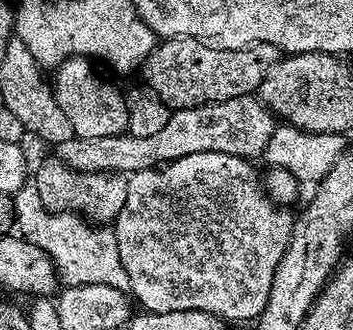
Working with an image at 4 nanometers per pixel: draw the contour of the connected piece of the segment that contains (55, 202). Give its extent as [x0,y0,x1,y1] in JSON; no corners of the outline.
[32,161,128,225]

